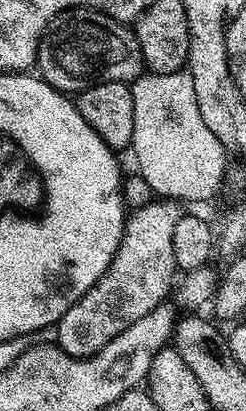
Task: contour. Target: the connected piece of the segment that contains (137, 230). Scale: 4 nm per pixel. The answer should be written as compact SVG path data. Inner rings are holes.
M161 198L133 210L126 217L121 243L107 272L99 276L95 285L76 304L67 308L65 315L56 324L55 342L63 352L76 358L91 357L108 342L115 340L123 328L131 328L135 320L147 316L151 308L170 297L179 274L173 241L175 224L179 224L182 213L182 203L171 198Z

